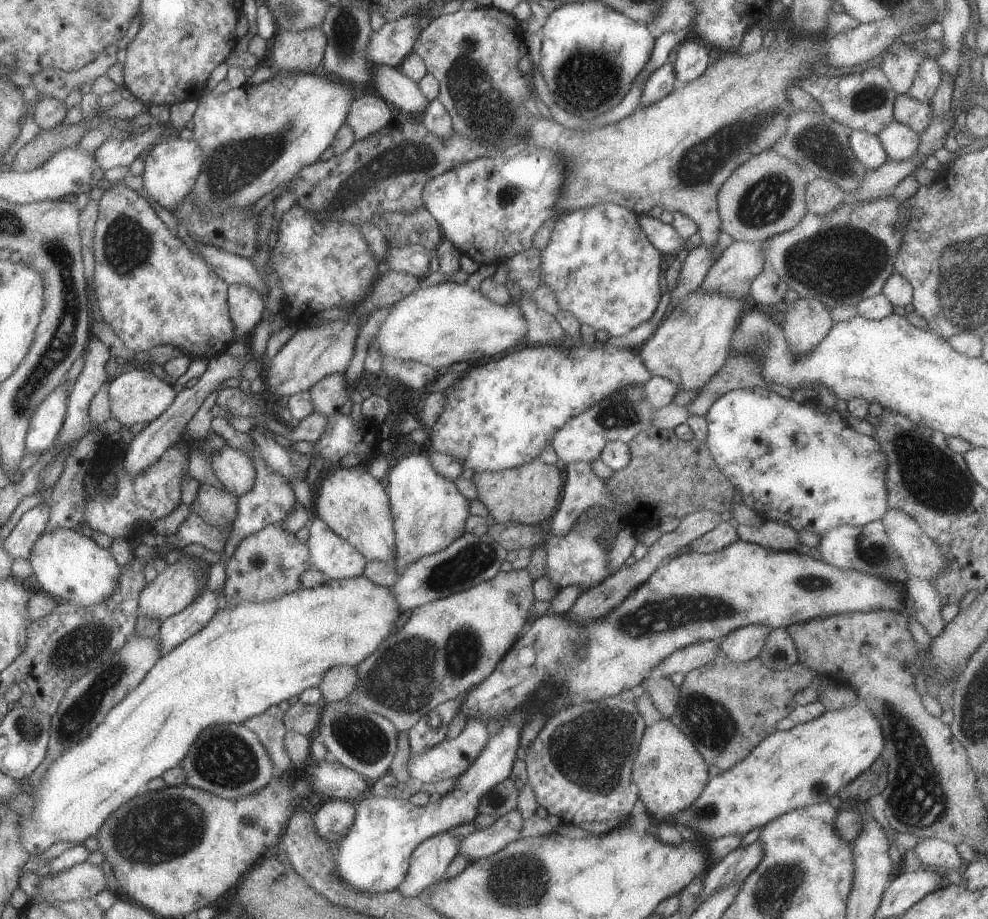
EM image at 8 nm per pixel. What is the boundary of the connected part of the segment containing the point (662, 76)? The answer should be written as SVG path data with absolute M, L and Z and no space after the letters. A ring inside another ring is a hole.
M667 62L657 68L644 82L639 105L642 109L667 97L678 85L674 65Z

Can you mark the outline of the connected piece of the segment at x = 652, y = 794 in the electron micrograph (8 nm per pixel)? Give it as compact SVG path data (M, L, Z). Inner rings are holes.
M660 719L652 726L645 727L644 734L633 764L633 782L639 788L639 799L646 804L647 812L652 820L662 819L662 816L671 817L675 812L688 808L702 794L709 784L708 766L704 757L692 744L692 741L670 719Z

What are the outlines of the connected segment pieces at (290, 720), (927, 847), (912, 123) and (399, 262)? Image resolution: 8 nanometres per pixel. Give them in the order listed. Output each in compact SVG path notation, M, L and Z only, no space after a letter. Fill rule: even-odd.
M299 700L296 704L290 705L285 712L283 718L285 727L288 731L294 731L309 738L315 737L323 707L323 702L307 705Z
M923 838L914 847L922 866L935 870L957 871L964 863L955 845L937 838Z
M901 93L895 101L894 119L906 126L910 126L918 135L928 130L934 117L934 108L931 104L920 102L908 94Z
M406 245L392 247L386 254L390 270L404 271L421 279L426 278L430 271L430 261L435 252L422 245Z

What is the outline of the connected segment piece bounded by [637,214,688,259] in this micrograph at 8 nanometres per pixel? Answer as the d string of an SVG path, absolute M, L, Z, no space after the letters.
M651 214L637 215L637 219L648 240L664 254L665 259L682 257L688 252L685 247L686 240L676 233L671 224L666 224L660 218L652 217Z

